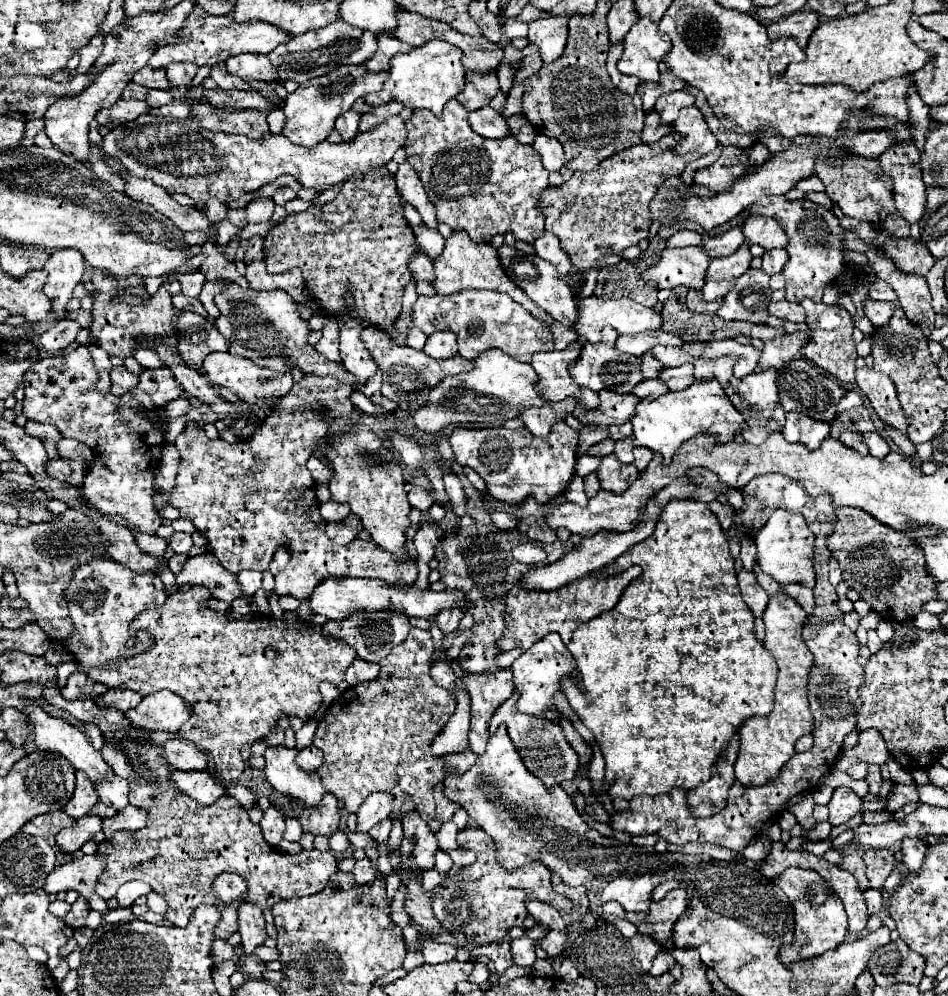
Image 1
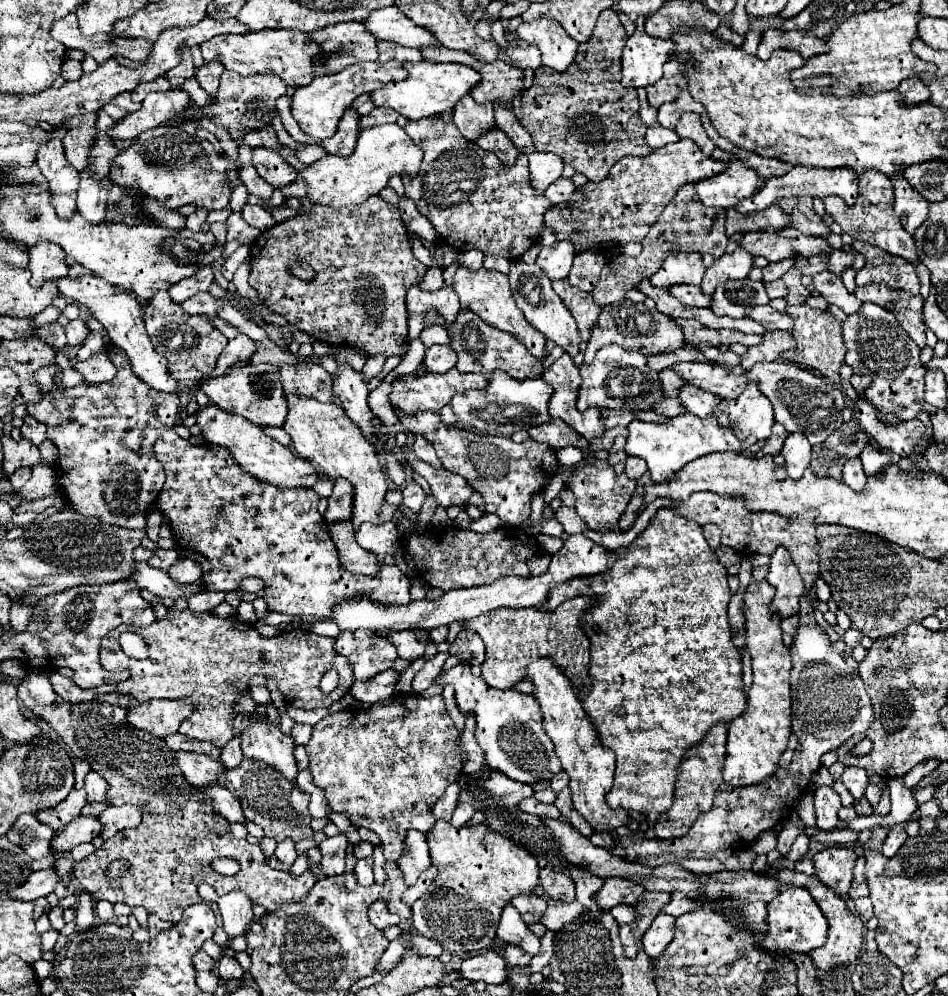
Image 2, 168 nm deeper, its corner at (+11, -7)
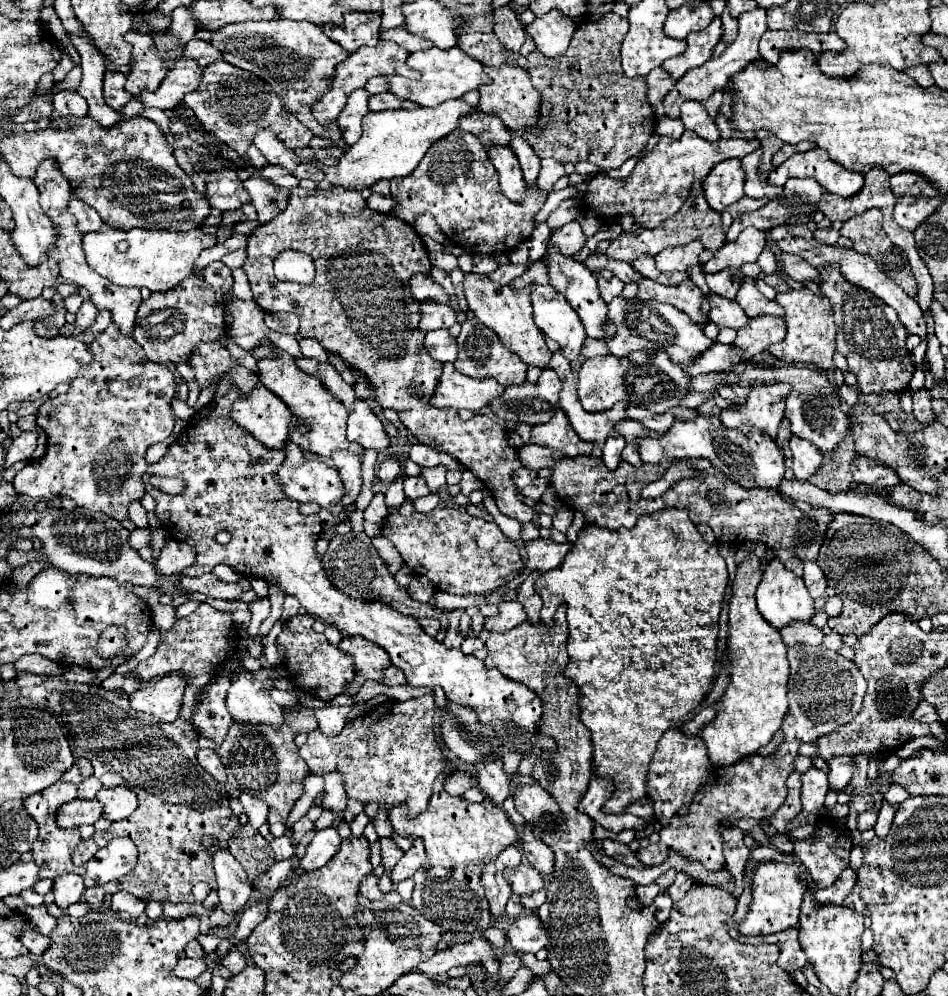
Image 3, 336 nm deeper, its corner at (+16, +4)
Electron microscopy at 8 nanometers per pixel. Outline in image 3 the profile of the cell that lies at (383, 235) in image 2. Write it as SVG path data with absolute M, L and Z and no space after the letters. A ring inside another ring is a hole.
M332 186L327 190L312 190L308 193L304 193L302 189L292 191L286 211L254 229L254 233L248 237L246 253L248 257L242 269L246 271L248 281L252 285L254 301L264 311L288 311L298 315L302 337L314 337L326 351L338 353L354 369L362 371L368 377L368 381L376 385L378 403L384 409L394 409L398 413L398 419L406 425L406 429L410 429L410 433L418 441L432 445L434 449L446 451L468 471L472 471L492 491L492 497L504 515L514 517L520 523L526 523L534 517L534 509L518 499L518 487L512 475L516 469L522 467L522 463L518 457L518 447L510 445L508 429L496 421L490 421L484 415L474 415L472 419L464 421L458 417L454 409L438 409L426 403L428 397L434 393L436 377L440 377L442 365L438 361L432 361L432 357L428 357L424 349L424 333L418 331L420 303L414 301L408 285L408 279L414 273L430 271L428 251L412 225L394 217L392 213L372 211L358 191L348 191L340 186ZM284 249L302 251L314 259L316 279L310 285L276 279L272 263L276 255Z

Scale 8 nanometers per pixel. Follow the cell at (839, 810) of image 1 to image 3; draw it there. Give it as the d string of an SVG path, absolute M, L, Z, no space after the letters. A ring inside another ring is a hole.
M816 767L802 775L802 809L806 813L816 813L824 807L824 797L828 791L828 775Z

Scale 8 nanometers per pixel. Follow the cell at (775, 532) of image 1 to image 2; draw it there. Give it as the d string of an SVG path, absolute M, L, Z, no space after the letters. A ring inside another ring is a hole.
M777 548L775 554L771 554L771 564L769 564L769 574L767 574L767 580L769 584L775 588L775 600L773 600L773 606L769 608L773 616L777 618L789 618L789 616L795 616L799 612L799 600L801 596L805 594L805 584L789 556L789 552L785 548Z

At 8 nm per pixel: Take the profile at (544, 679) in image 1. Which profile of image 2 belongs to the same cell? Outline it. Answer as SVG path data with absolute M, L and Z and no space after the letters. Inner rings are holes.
M549 658L533 660L527 666L527 676L535 686L535 698L543 712L543 728L555 744L557 756L563 764L563 770L569 774L569 788L573 806L577 812L591 824L597 832L611 832L619 826L627 826L631 816L625 810L613 810L605 802L605 794L613 786L613 772L615 772L615 754L601 746L595 728L591 726L589 716L581 708L567 676L553 664Z

